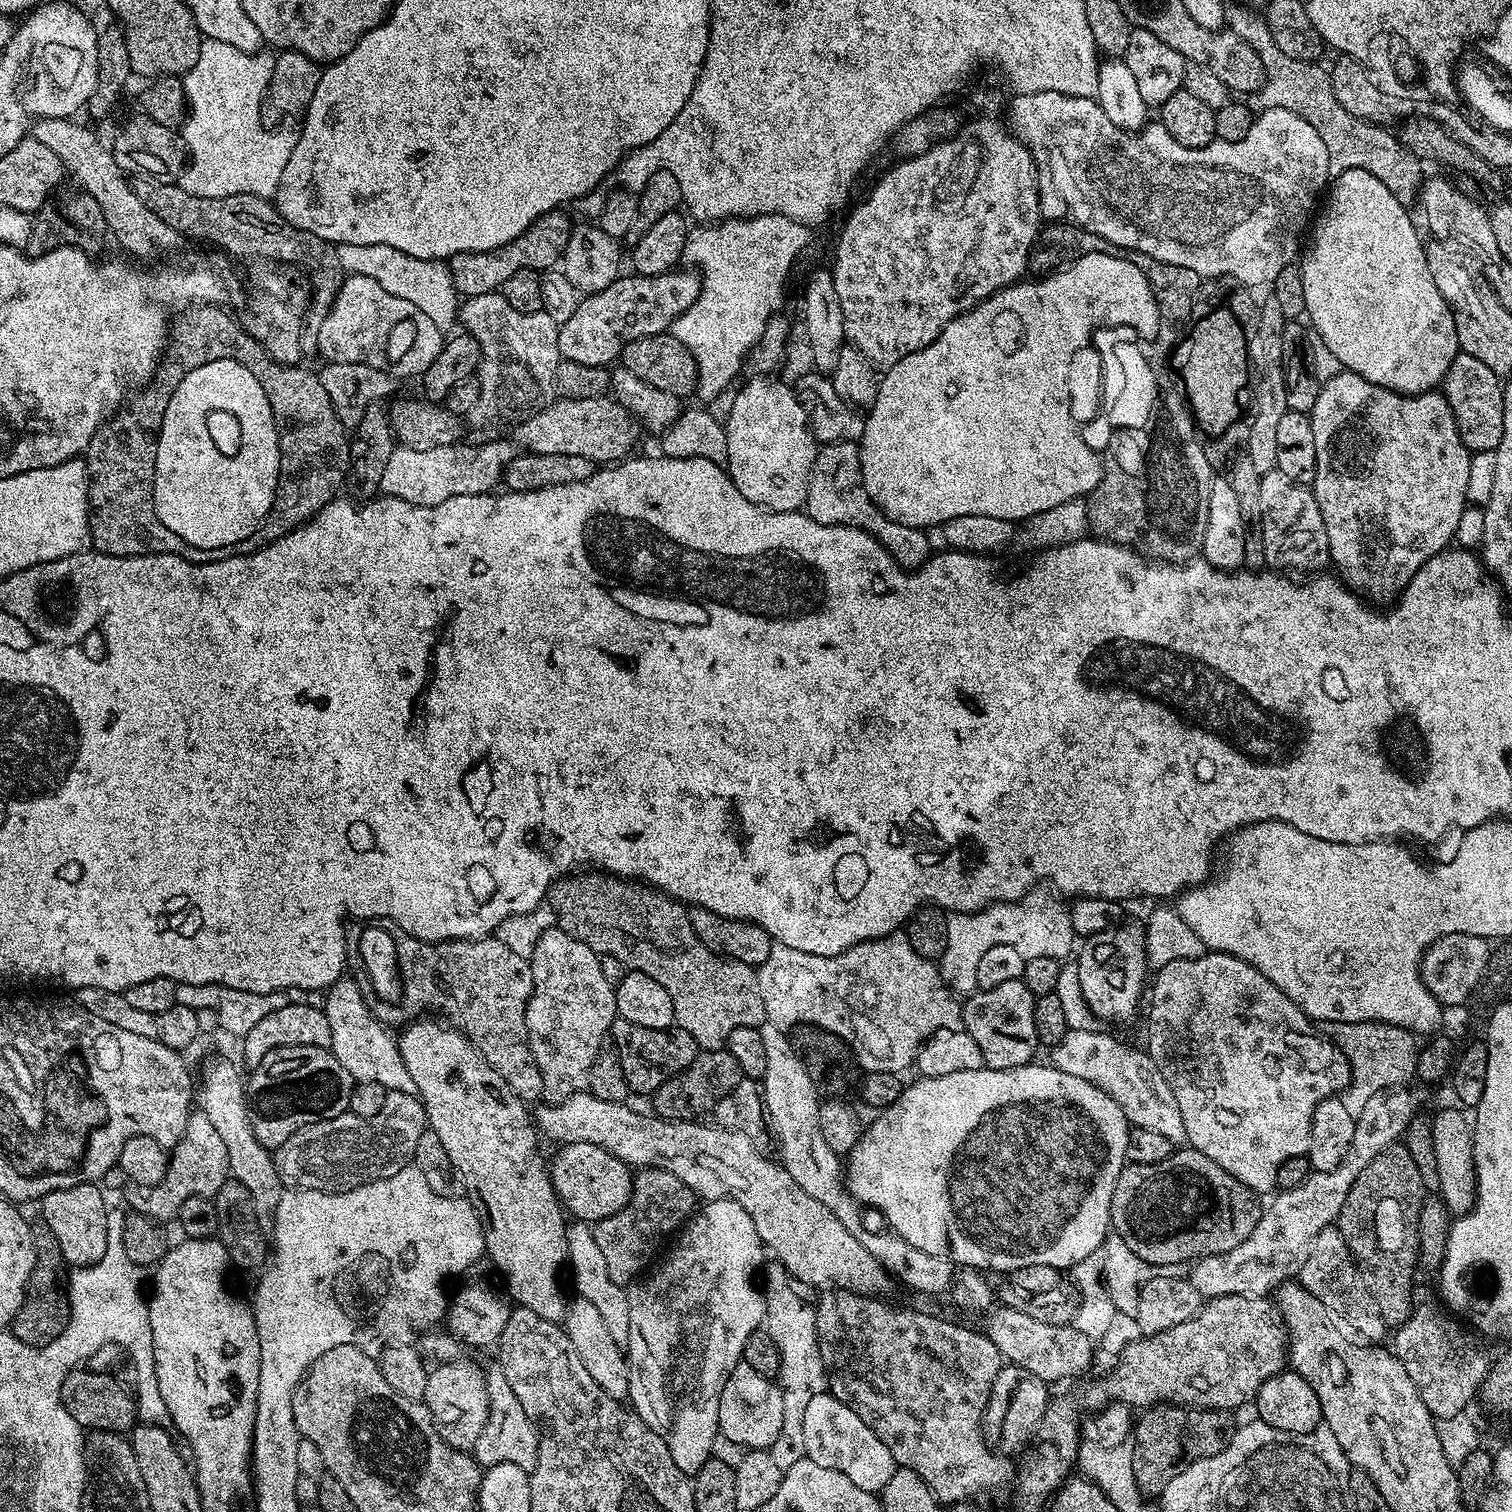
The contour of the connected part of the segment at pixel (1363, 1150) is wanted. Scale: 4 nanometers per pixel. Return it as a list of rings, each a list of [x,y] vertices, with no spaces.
[[[1397,1086],[1383,1088],[1378,1090],[1378,1094],[1373,1094],[1366,1106],[1362,1106],[1362,1114],[1355,1117],[1354,1139],[1350,1141],[1350,1150],[1346,1150],[1346,1158],[1342,1158],[1342,1162],[1338,1162],[1338,1166],[1332,1170],[1309,1171],[1309,1176],[1301,1184],[1285,1192],[1277,1191],[1271,1197],[1273,1200],[1261,1211],[1254,1234],[1250,1234],[1242,1246],[1234,1246],[1234,1250],[1226,1254],[1204,1256],[1195,1261],[1190,1273],[1194,1290],[1198,1290],[1202,1298],[1267,1297],[1275,1293],[1281,1284],[1291,1281],[1299,1273],[1302,1262],[1306,1262],[1306,1254],[1310,1254],[1314,1238],[1322,1229],[1339,1221],[1346,1194],[1350,1194],[1350,1186],[1354,1186],[1358,1174],[1362,1174],[1362,1170],[1366,1170],[1366,1166],[1370,1166],[1370,1162],[1374,1162],[1374,1158],[1378,1158],[1386,1146],[1397,1143],[1403,1137],[1400,1135],[1411,1126],[1420,1108],[1420,1096],[1410,1089],[1408,1086]]]

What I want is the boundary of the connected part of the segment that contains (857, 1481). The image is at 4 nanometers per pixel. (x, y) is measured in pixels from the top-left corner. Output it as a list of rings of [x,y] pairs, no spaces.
[[[828,1392],[818,1394],[818,1398],[806,1405],[806,1419],[802,1426],[806,1433],[807,1459],[818,1462],[818,1466],[826,1466],[826,1470],[846,1474],[846,1478],[862,1490],[879,1494],[898,1467],[882,1438],[878,1438],[878,1434],[874,1434],[874,1430],[870,1430],[854,1410],[850,1410],[850,1406],[838,1402],[838,1398]]]

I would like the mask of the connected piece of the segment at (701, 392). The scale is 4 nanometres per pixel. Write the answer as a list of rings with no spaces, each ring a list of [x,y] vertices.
[[[766,214],[765,216],[750,216],[747,218],[729,218],[719,222],[708,222],[703,226],[689,227],[688,237],[686,238],[686,246],[684,247],[684,260],[689,265],[695,266],[700,273],[700,293],[694,302],[694,306],[690,306],[690,310],[686,310],[679,316],[671,326],[670,335],[678,338],[678,342],[682,342],[682,346],[686,346],[686,350],[690,350],[690,354],[694,354],[694,360],[698,366],[698,382],[696,383],[695,395],[701,396],[704,400],[716,400],[728,388],[728,383],[735,378],[740,372],[740,367],[746,364],[751,357],[753,348],[760,343],[762,334],[766,330],[766,326],[772,321],[772,317],[781,311],[780,307],[784,304],[784,291],[788,288],[788,275],[792,272],[792,267],[796,264],[796,259],[804,252],[804,247],[808,244],[809,225],[799,224],[797,220],[791,220],[786,216],[778,214]]]

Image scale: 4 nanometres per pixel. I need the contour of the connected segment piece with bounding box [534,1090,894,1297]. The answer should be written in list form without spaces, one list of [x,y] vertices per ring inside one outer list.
[[[587,1090],[574,1094],[565,1100],[545,1103],[545,1108],[534,1112],[534,1124],[539,1135],[548,1140],[556,1140],[557,1145],[573,1144],[574,1142],[590,1142],[594,1146],[602,1146],[614,1158],[618,1158],[623,1164],[641,1168],[665,1168],[674,1178],[686,1182],[690,1190],[697,1197],[705,1201],[733,1200],[742,1205],[746,1214],[754,1221],[758,1229],[758,1238],[762,1238],[765,1249],[772,1252],[775,1259],[782,1265],[793,1281],[801,1285],[809,1284],[815,1290],[827,1290],[830,1288],[845,1288],[851,1292],[858,1292],[863,1296],[883,1297],[884,1291],[894,1284],[893,1277],[881,1266],[878,1258],[818,1202],[818,1198],[810,1198],[794,1178],[785,1170],[783,1164],[775,1159],[767,1160],[762,1153],[756,1152],[753,1137],[745,1132],[735,1132],[729,1128],[713,1126],[711,1123],[693,1122],[690,1120],[664,1120],[661,1116],[649,1114],[647,1111],[635,1112],[631,1103],[618,1100],[598,1098],[593,1092]]]

